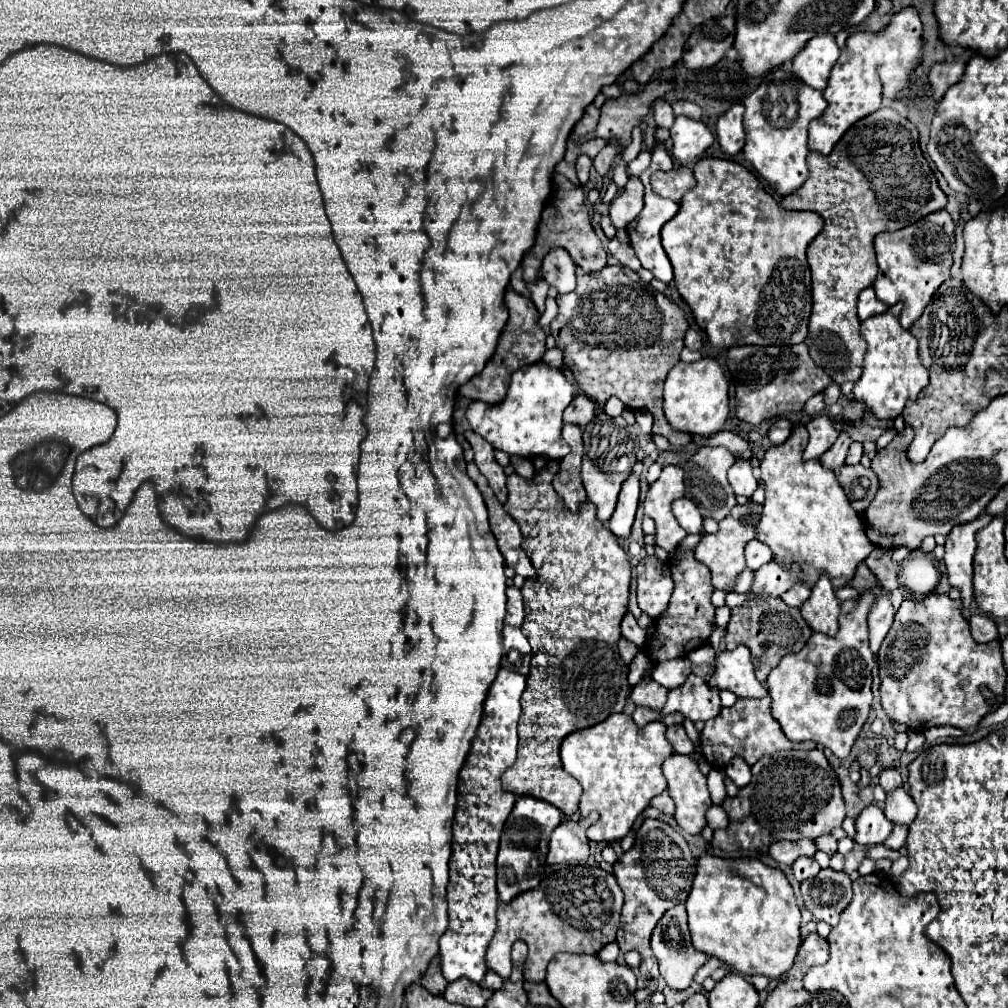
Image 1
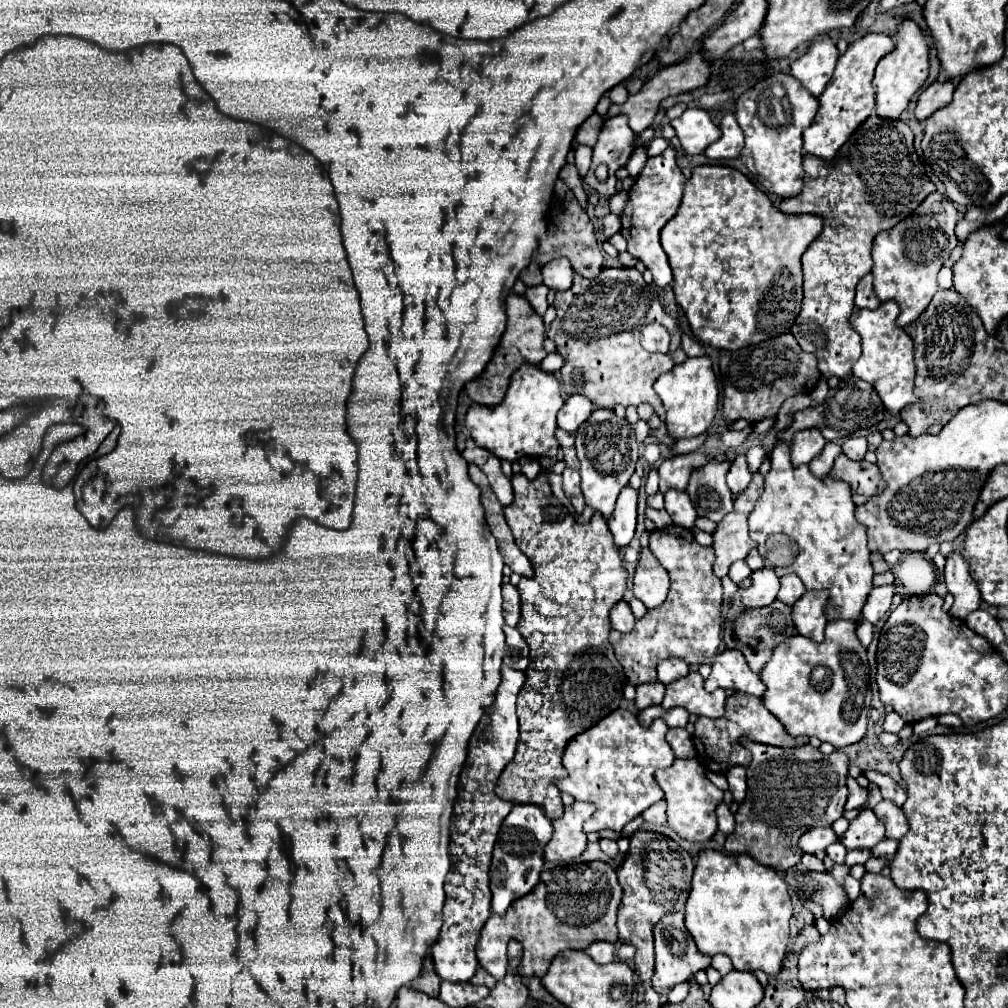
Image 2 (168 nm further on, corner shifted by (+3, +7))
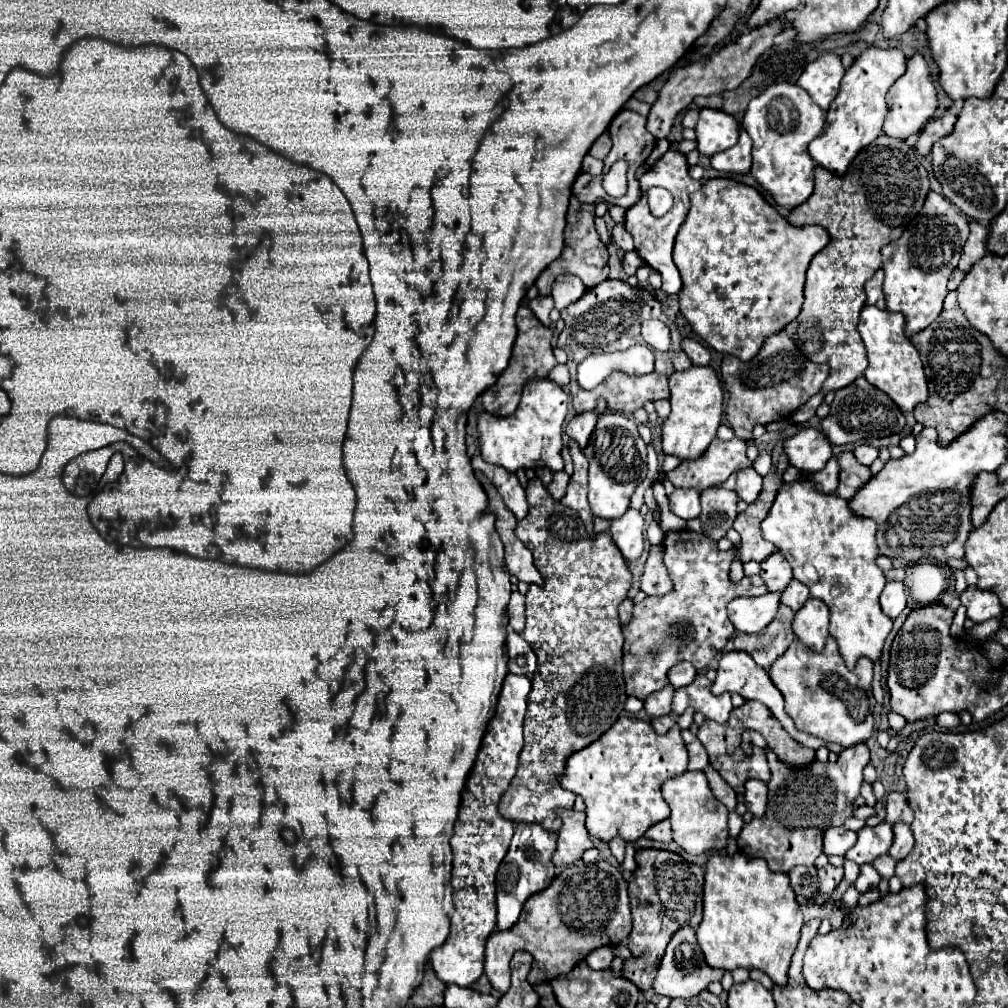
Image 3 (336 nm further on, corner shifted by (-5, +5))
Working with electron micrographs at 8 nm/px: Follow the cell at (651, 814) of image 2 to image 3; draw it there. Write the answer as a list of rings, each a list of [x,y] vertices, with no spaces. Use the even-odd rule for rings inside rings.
[[[670,820],[658,822],[656,826],[652,826],[646,834],[646,838],[650,840],[660,840],[660,842],[670,842],[672,840],[672,830],[670,830]]]

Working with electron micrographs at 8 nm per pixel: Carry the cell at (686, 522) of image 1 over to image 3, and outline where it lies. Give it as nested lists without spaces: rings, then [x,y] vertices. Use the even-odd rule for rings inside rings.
[[[676,488],[668,498],[670,498],[672,512],[676,516],[680,516],[682,520],[698,518],[698,514],[700,514],[700,490]]]

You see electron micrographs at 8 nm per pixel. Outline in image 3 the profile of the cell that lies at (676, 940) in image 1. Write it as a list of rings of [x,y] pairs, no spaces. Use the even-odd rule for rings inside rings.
[[[682,928],[672,936],[666,948],[666,954],[660,962],[660,968],[654,980],[654,992],[666,998],[684,998],[684,1000],[696,998],[696,994],[700,994],[710,982],[722,980],[722,974],[724,974],[722,970],[714,970],[704,962],[704,954],[696,942],[694,928]]]

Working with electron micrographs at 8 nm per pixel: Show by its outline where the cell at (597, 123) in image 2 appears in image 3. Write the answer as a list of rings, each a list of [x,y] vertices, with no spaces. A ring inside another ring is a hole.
[[[604,132],[604,134],[602,134],[602,136],[600,136],[596,142],[594,142],[594,146],[592,146],[590,154],[592,154],[594,158],[600,158],[600,160],[604,160],[604,158],[608,156],[610,148],[612,148],[612,140],[610,140],[608,132]]]

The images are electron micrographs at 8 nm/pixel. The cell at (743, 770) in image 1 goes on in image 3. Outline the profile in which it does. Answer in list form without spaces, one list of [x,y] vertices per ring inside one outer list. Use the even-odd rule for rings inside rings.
[[[748,780],[746,782],[746,792],[744,792],[744,804],[754,816],[764,816],[766,814],[766,804],[768,804],[768,788],[760,780]]]

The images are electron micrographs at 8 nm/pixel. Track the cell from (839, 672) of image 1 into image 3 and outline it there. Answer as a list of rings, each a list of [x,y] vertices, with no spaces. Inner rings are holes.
[[[828,638],[820,654],[794,640],[792,646],[770,666],[772,682],[786,700],[786,712],[792,716],[800,732],[818,736],[826,742],[836,742],[842,748],[864,742],[872,736],[872,676],[874,664],[862,658],[854,670],[844,666],[834,638]]]

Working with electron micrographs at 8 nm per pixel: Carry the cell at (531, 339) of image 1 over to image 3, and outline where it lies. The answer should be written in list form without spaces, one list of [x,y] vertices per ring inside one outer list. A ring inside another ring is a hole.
[[[520,306],[518,314],[516,314],[516,322],[518,322],[518,338],[516,338],[516,344],[514,344],[510,364],[500,374],[498,382],[482,394],[484,408],[494,416],[510,416],[512,412],[516,412],[524,384],[534,380],[534,378],[548,378],[548,372],[556,366],[556,358],[552,354],[552,344],[550,344],[552,342],[552,330],[546,328],[532,314],[532,310],[528,306]]]

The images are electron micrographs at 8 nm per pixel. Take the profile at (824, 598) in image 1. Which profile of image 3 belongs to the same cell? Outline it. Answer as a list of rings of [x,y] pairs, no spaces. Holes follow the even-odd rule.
[[[810,598],[796,612],[792,620],[792,630],[806,648],[812,648],[814,652],[824,650],[824,642],[828,638],[828,616],[828,606],[814,598]]]

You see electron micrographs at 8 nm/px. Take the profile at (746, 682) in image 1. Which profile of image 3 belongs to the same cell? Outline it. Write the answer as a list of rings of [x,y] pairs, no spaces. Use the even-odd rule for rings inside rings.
[[[732,650],[732,652],[726,652],[726,654],[720,658],[720,664],[718,664],[718,670],[716,670],[716,680],[714,680],[714,684],[712,684],[712,694],[720,696],[720,694],[724,694],[724,692],[738,692],[744,700],[758,700],[758,702],[762,702],[764,706],[768,706],[768,710],[780,720],[780,724],[786,728],[786,732],[792,734],[792,738],[794,738],[796,742],[800,742],[802,746],[810,746],[810,748],[814,748],[814,750],[825,746],[829,751],[837,755],[844,750],[844,748],[836,743],[824,742],[824,740],[820,740],[820,738],[816,738],[816,736],[802,734],[800,730],[796,730],[792,718],[790,718],[790,716],[786,714],[786,710],[784,710],[784,698],[782,698],[780,690],[772,684],[768,672],[766,672],[764,668],[760,668],[760,666],[752,660],[752,656],[746,654],[746,652],[736,652],[736,650]]]

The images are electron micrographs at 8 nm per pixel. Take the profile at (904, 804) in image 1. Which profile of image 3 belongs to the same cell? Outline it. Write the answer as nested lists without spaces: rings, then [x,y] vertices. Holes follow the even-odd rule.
[[[904,822],[894,824],[894,844],[892,844],[892,848],[888,850],[888,854],[890,854],[896,862],[900,862],[900,860],[904,860],[904,858],[910,854],[912,848],[914,848],[914,836],[912,836],[910,826],[904,824]]]

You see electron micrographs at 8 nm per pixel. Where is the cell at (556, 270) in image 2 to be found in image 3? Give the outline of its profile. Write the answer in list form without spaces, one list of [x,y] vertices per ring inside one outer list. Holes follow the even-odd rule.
[[[562,274],[560,278],[556,278],[554,288],[552,288],[552,298],[556,304],[556,310],[564,310],[570,304],[574,304],[576,300],[580,300],[580,296],[586,292],[586,286],[580,282],[580,278],[572,276],[572,274]]]

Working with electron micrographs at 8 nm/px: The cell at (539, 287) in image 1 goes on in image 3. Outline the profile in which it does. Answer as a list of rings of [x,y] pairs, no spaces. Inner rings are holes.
[[[538,296],[534,300],[528,302],[528,306],[532,308],[532,312],[538,316],[538,320],[544,324],[544,326],[550,326],[550,312],[554,308],[554,302],[550,296]]]

